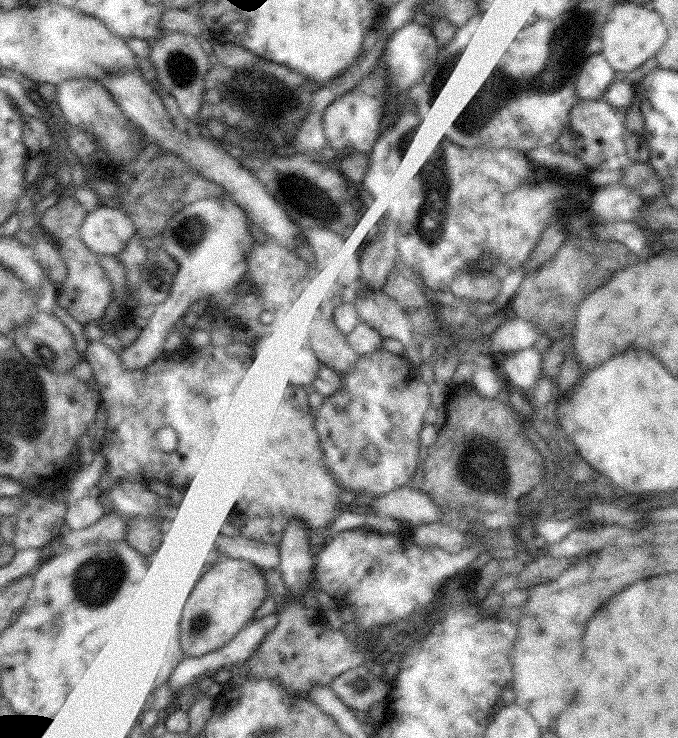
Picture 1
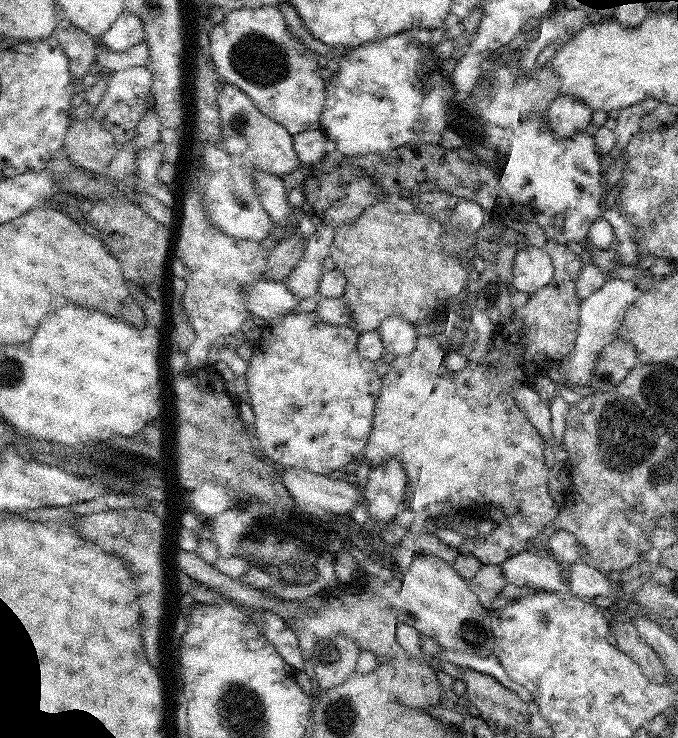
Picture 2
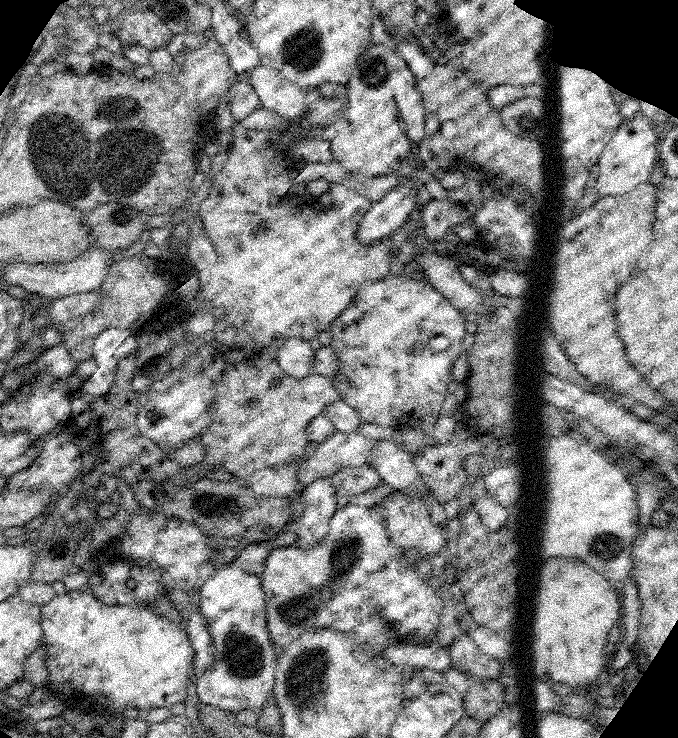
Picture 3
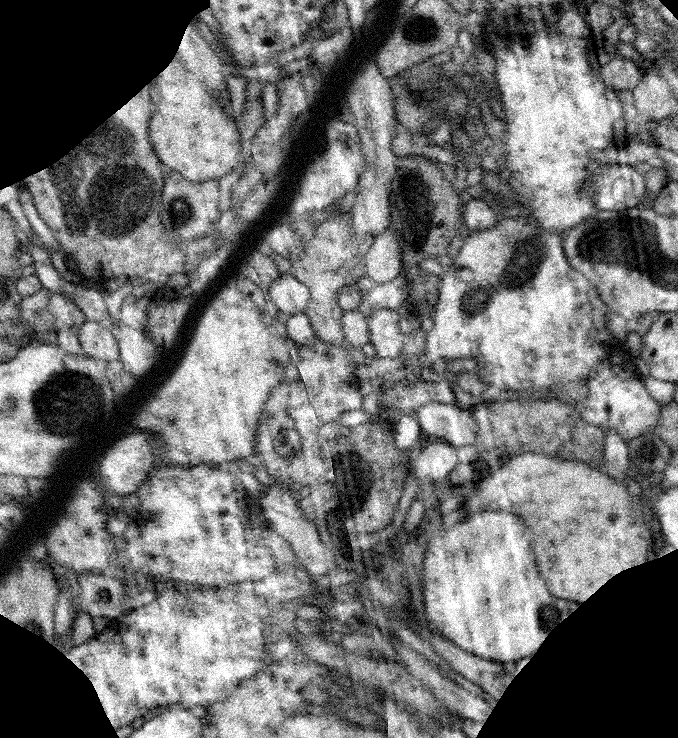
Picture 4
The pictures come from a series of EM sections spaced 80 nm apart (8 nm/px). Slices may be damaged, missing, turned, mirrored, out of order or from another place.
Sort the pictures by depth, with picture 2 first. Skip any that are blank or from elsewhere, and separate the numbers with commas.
2, 3, 1, 4

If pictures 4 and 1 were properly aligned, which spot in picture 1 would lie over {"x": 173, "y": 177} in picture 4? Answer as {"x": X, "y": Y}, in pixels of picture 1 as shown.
{"x": 23, "y": 340}

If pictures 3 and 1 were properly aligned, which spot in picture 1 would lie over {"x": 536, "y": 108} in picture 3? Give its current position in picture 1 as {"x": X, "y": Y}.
{"x": 354, "y": 702}

